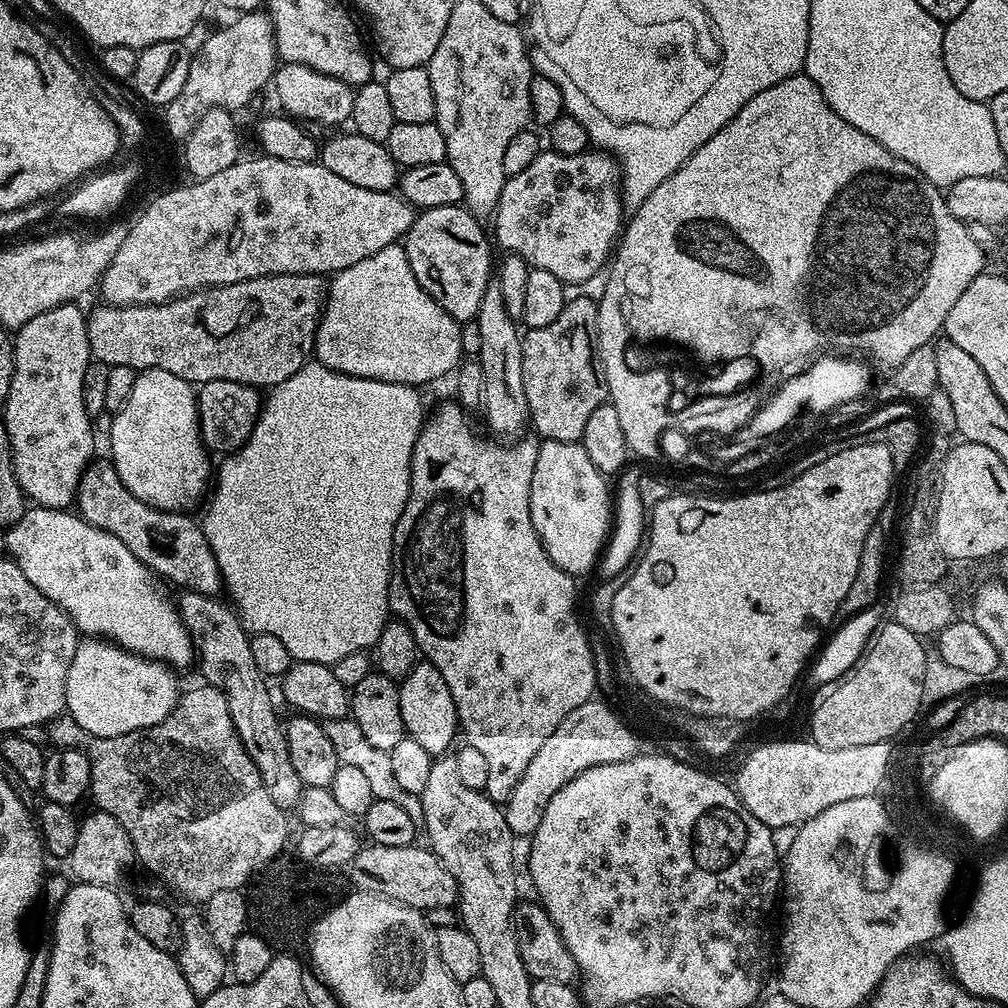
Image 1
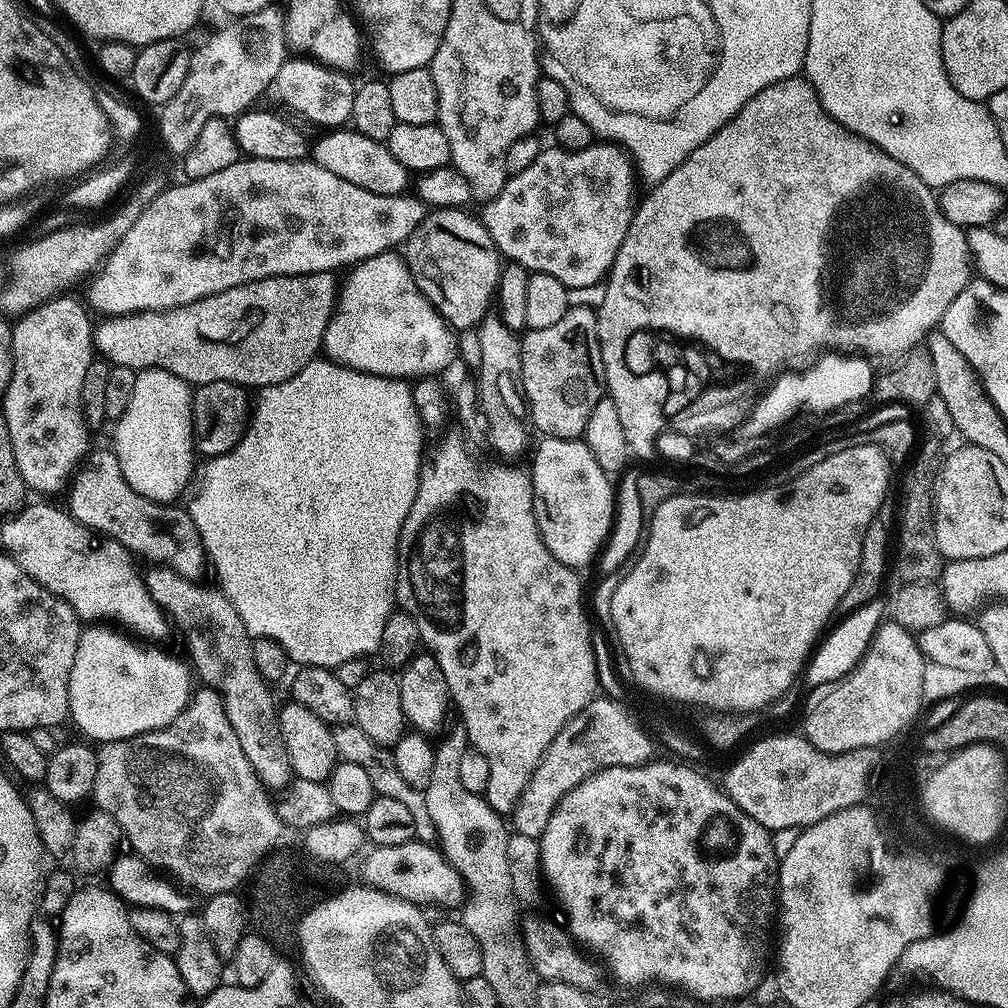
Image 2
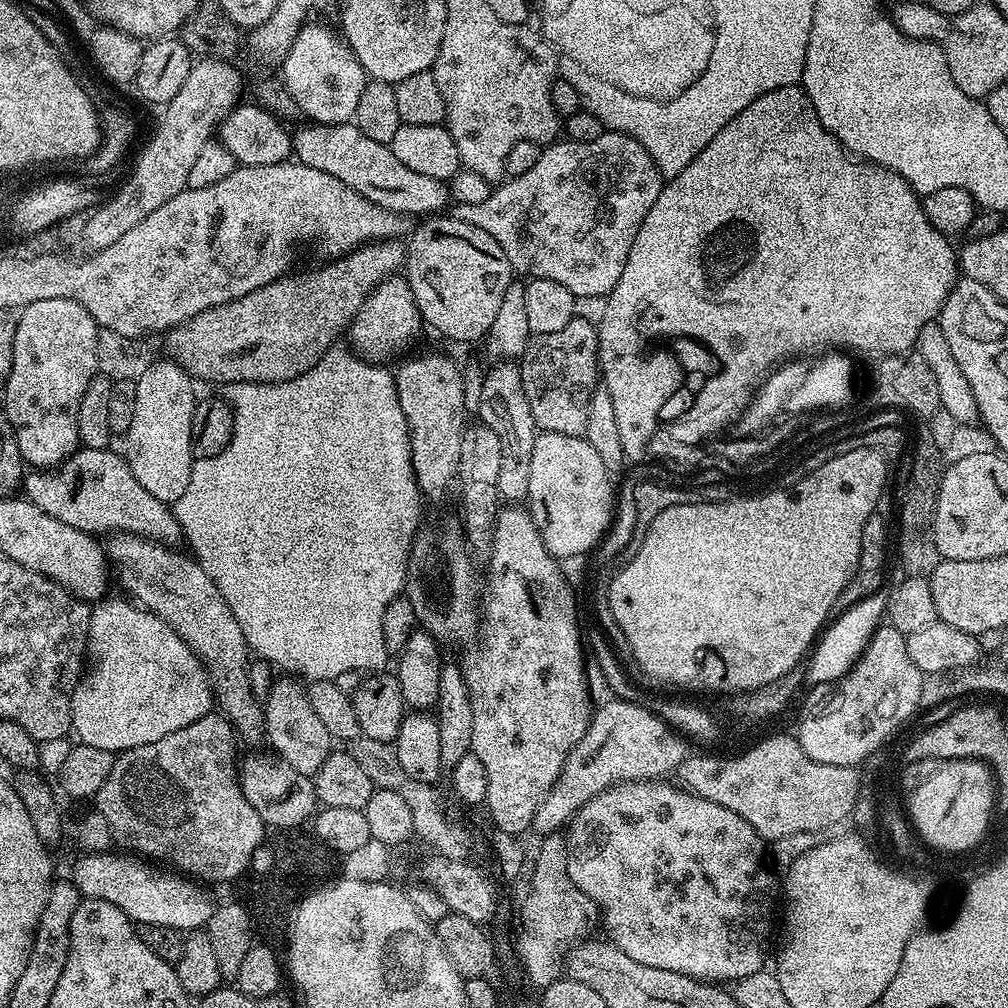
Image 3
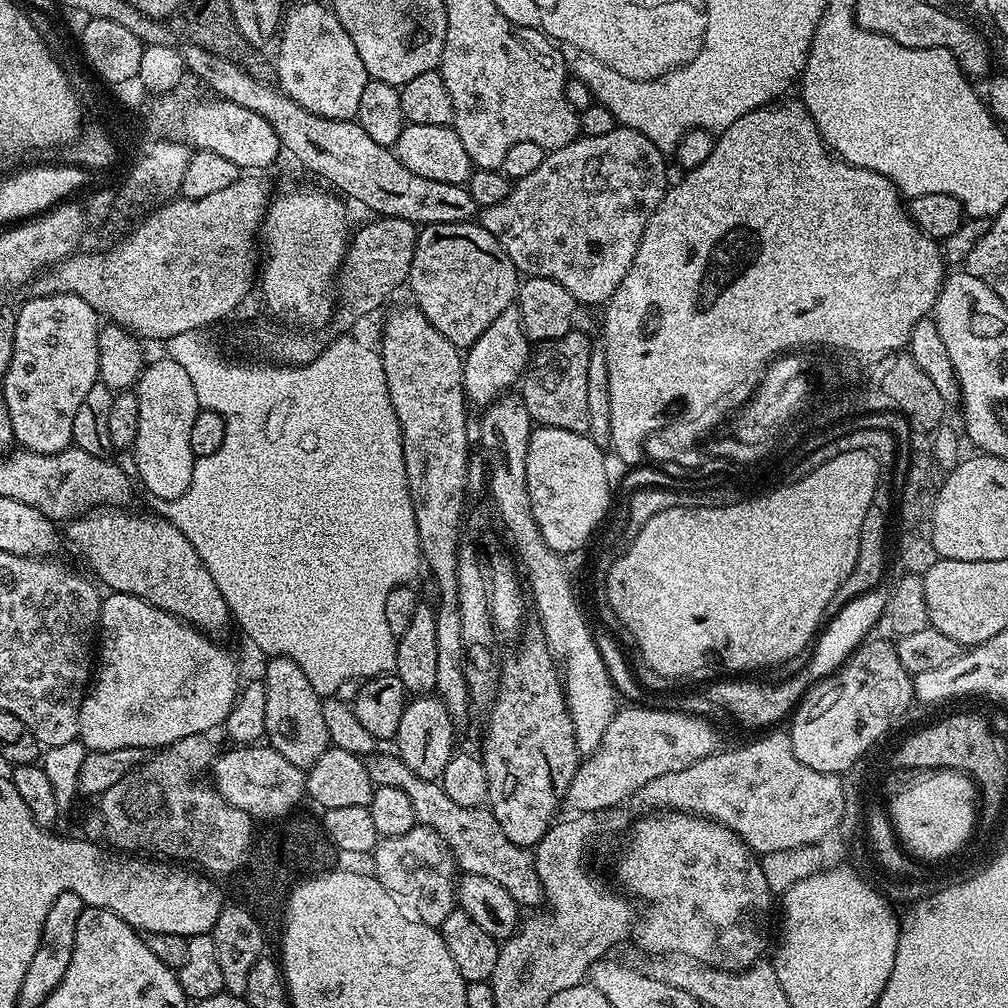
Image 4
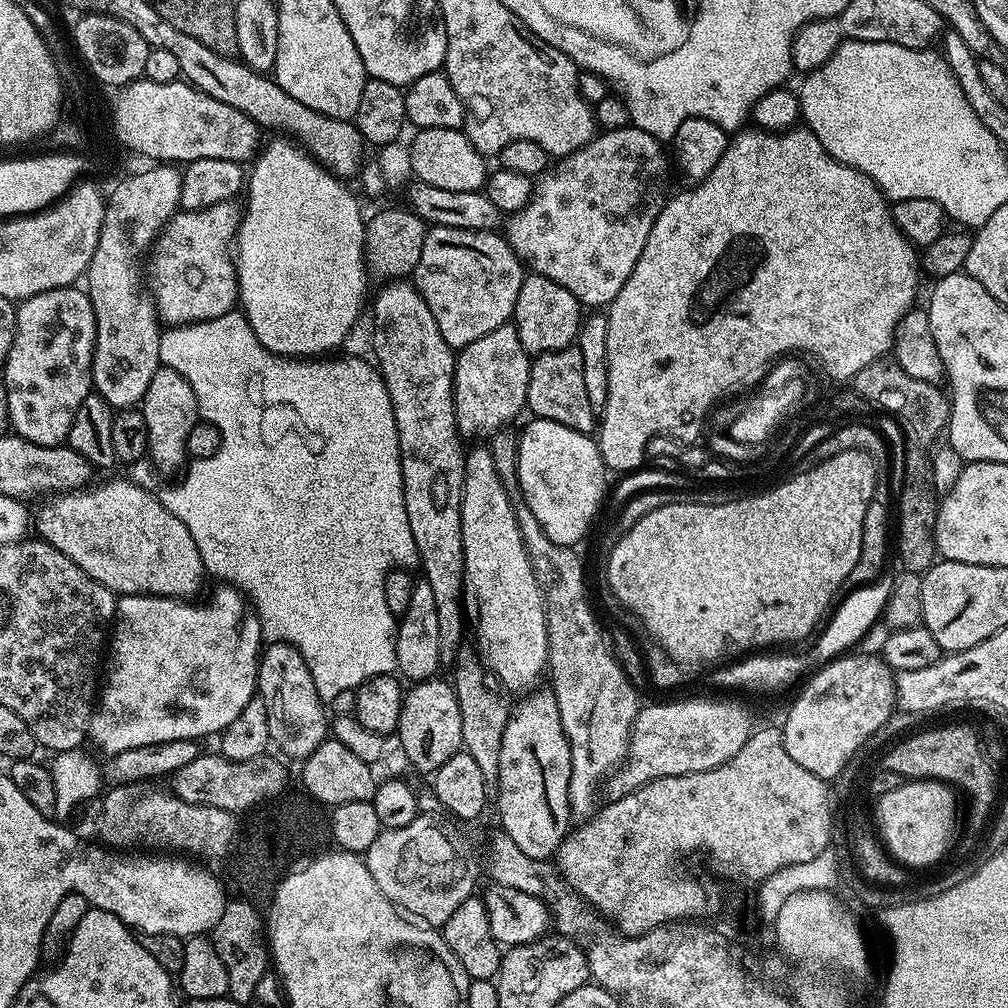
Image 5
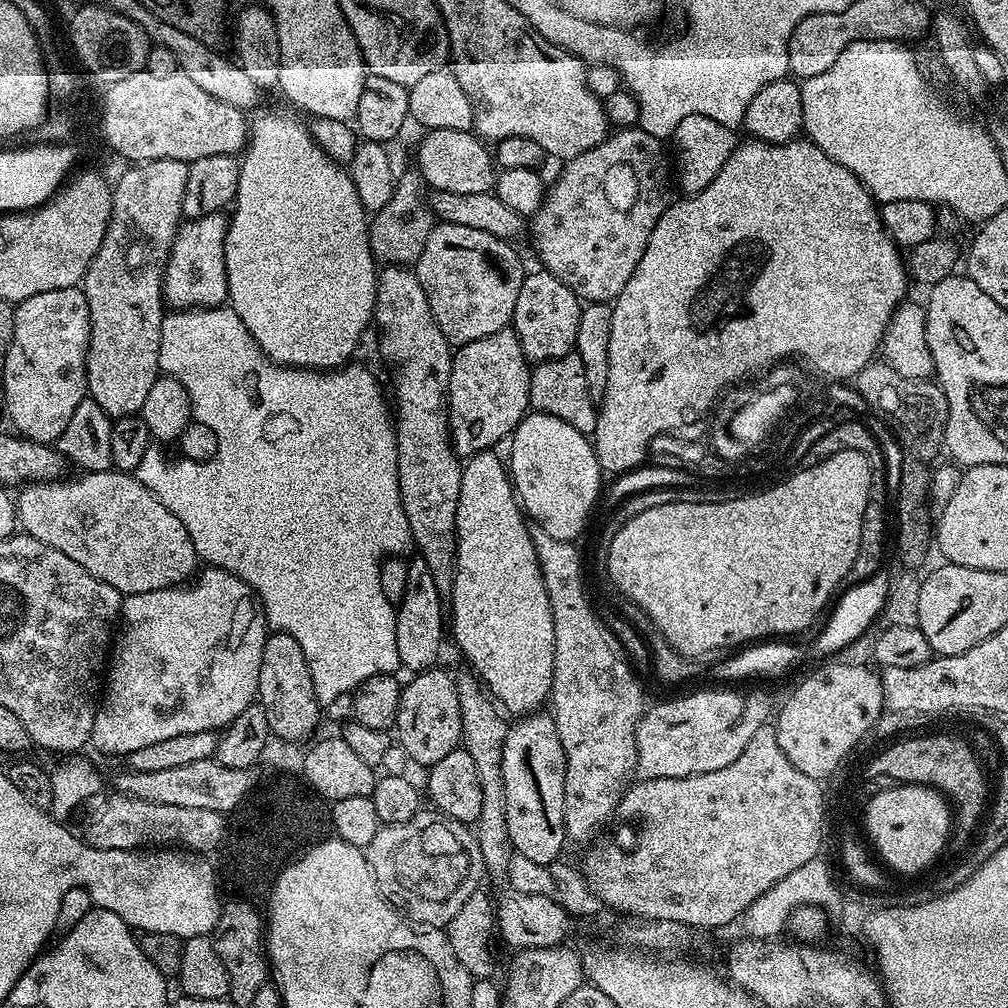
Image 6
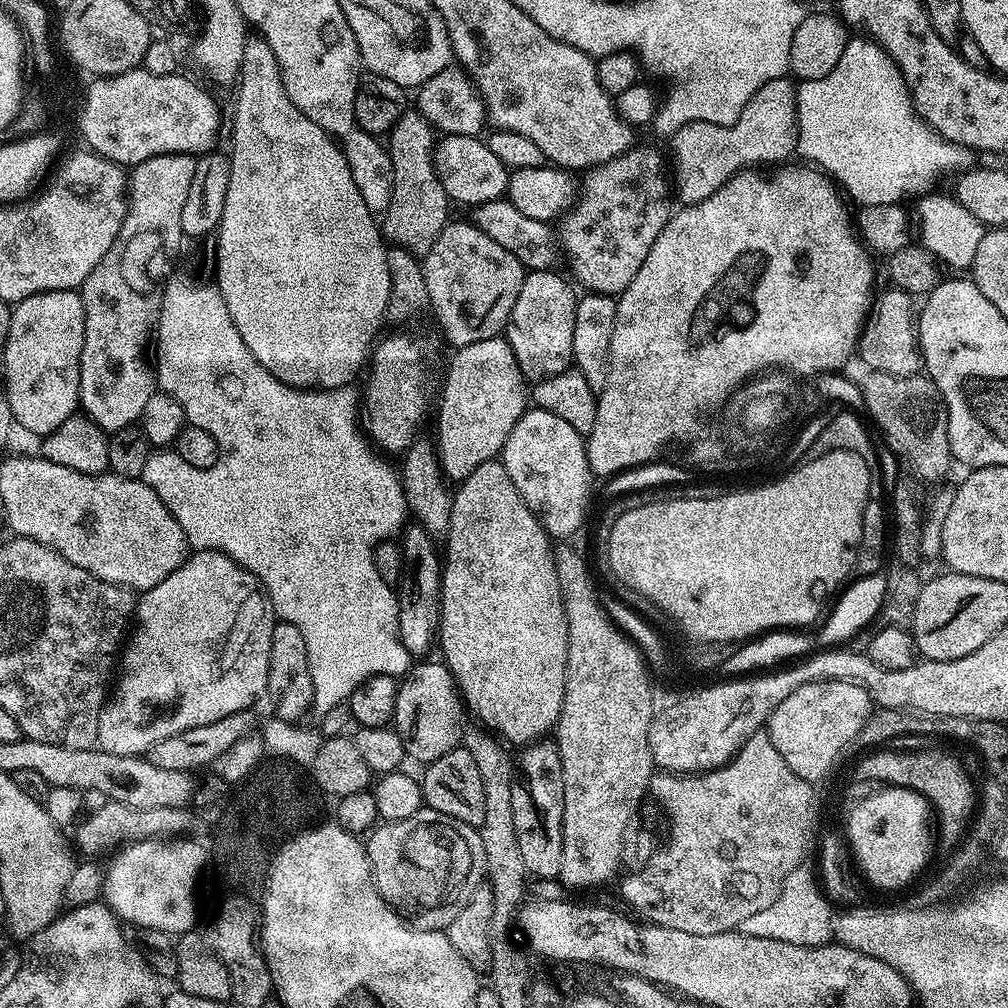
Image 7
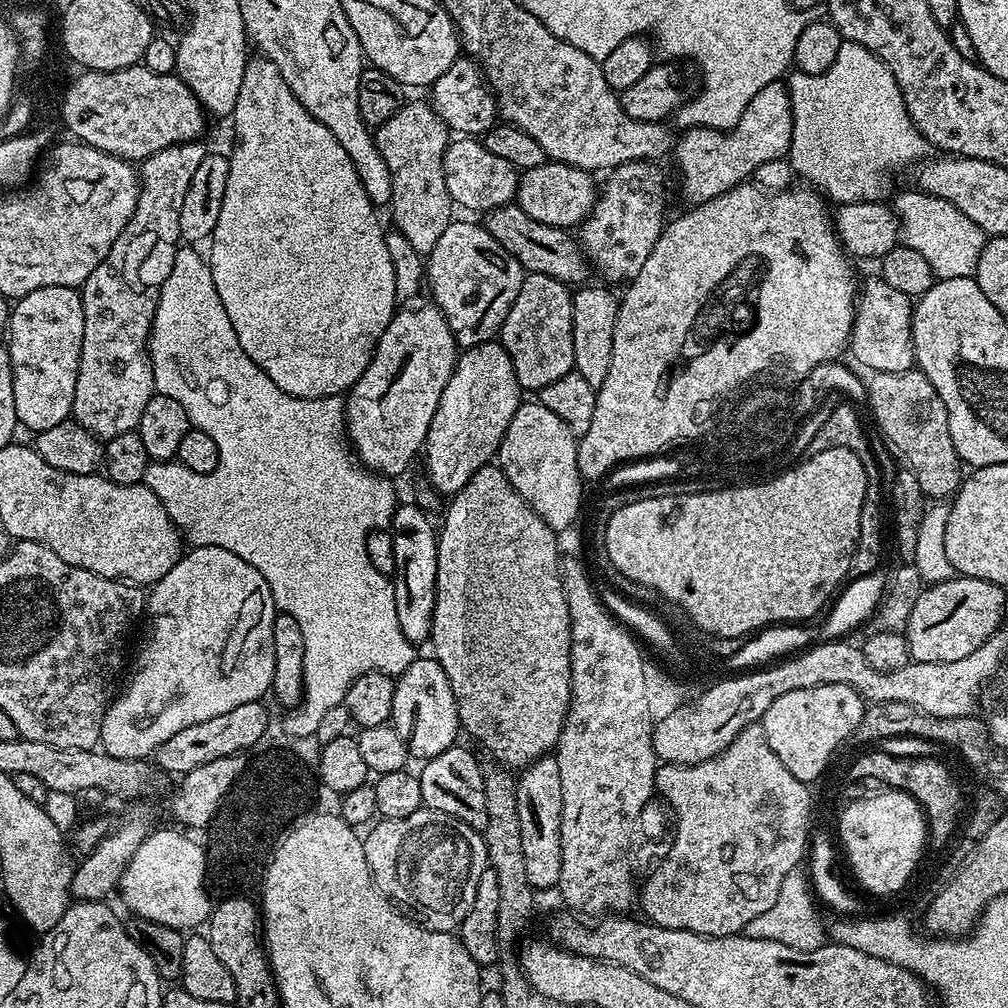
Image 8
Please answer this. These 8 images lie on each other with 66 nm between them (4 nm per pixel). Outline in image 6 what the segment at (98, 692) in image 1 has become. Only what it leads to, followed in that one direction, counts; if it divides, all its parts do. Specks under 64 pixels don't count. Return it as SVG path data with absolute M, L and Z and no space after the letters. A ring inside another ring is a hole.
M208 566L199 573L198 578L191 581L190 586L150 590L146 594L134 594L133 596L125 595L120 605L120 620L122 627L115 637L114 647L110 652L110 667L106 672L106 691L102 696L102 706L96 709L96 717L92 727L91 743L96 744L98 751L109 752L112 756L124 758L134 750L142 750L142 746L154 746L154 742L162 742L166 738L175 738L178 734L198 734L199 732L224 730L228 727L228 724L238 718L238 714L242 714L242 710L246 710L257 699L260 690L258 674L262 666L264 644L269 638L270 629L252 588L246 582L239 580L234 574L230 574L221 568Z

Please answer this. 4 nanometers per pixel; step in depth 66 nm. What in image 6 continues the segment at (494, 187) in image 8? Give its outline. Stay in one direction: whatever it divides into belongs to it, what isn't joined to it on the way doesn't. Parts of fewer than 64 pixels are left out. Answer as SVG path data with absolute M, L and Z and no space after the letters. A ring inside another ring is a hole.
M428 130L423 135L420 145L416 148L417 165L415 164L415 167L429 189L450 194L482 194L493 191L498 168L494 163L493 153L489 149L488 152L484 149L486 144L481 137L471 131L463 132L462 130Z

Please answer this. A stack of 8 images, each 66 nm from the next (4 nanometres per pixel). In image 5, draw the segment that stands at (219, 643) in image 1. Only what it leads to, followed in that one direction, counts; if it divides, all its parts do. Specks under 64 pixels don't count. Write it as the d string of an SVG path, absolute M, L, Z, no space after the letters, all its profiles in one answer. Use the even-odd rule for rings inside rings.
M112 480L109 484L97 483L87 490L77 490L57 495L40 513L35 513L34 528L39 539L44 540L54 550L62 550L70 562L74 562L90 578L106 586L120 596L165 596L168 600L191 601L200 592L206 581L202 554L190 538L190 530L162 506L155 491L147 492L140 484L128 480Z

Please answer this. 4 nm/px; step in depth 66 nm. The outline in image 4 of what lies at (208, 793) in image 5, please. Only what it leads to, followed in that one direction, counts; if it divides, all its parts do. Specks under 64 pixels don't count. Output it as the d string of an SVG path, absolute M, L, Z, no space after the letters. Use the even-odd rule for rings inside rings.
M260 742L230 748L229 752L221 751L217 755L210 769L211 783L216 793L230 806L242 810L257 821L272 820L275 816L286 815L300 799L305 799L305 769L286 762L282 754Z

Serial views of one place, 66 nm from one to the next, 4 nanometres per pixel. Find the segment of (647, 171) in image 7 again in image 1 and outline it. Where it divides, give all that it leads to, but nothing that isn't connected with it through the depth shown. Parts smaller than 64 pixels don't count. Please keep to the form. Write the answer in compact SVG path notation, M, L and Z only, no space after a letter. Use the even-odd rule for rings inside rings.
M551 150L541 151L540 156L534 158L526 170L522 170L522 174L505 179L504 189L496 203L495 220L494 240L505 248L505 253L520 256L533 268L550 270L550 274L563 280L565 285L580 284L590 279L600 267L605 267L626 220L617 165L611 155L600 150L589 150L577 156L563 156Z

